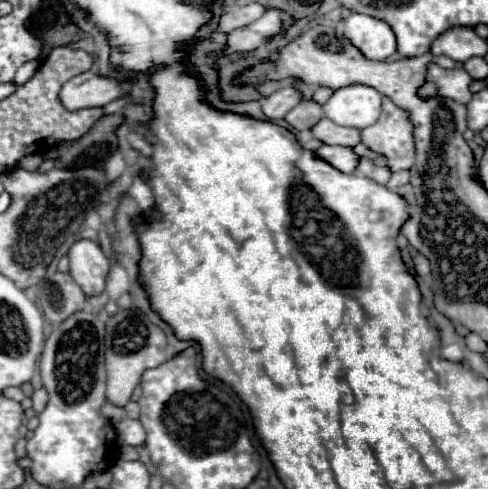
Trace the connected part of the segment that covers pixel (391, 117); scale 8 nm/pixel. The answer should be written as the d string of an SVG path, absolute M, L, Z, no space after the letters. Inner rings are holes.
M383 98L383 112L379 120L365 128L363 144L383 154L393 172L407 170L415 162L413 126L405 110L395 106L389 98Z

